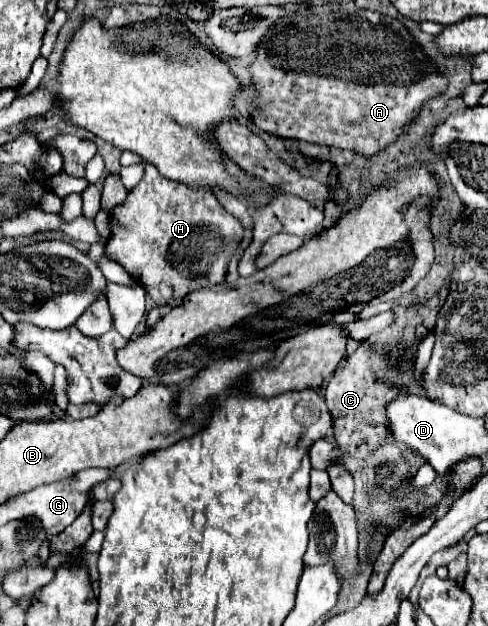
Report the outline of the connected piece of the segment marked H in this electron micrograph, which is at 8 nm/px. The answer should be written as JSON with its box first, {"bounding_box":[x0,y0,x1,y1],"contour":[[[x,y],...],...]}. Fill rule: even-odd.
{"bounding_box":[106,164,244,308],"contour":[[[146,164],[144,180],[130,190],[126,204],[116,206],[110,214],[110,228],[112,236],[108,238],[106,254],[120,262],[128,270],[128,274],[146,288],[146,292],[158,306],[172,308],[180,306],[188,292],[198,290],[200,286],[208,286],[202,284],[204,280],[208,280],[210,286],[222,284],[228,274],[230,258],[236,254],[244,238],[244,230],[238,218],[226,212],[212,192],[208,192],[206,188],[188,188],[186,184],[168,180],[160,176],[160,172],[156,172],[156,166],[152,164]]]}

